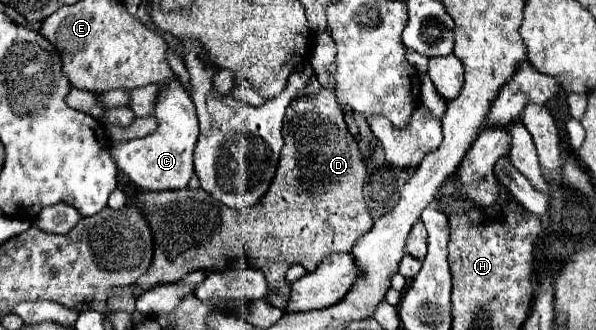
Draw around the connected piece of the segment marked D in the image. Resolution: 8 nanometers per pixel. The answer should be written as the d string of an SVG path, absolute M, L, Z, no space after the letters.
M321 89L311 97L301 97L289 105L287 119L283 119L283 139L281 159L277 165L275 179L265 193L265 197L255 205L235 213L235 223L223 223L223 205L205 193L203 189L189 191L151 191L137 197L139 205L145 207L145 217L153 229L155 257L145 275L137 279L141 287L139 293L165 283L177 281L195 269L207 271L229 271L229 269L259 269L265 273L271 287L279 289L279 295L267 295L267 299L285 309L289 297L289 287L285 285L285 273L291 265L303 265L307 271L317 269L321 259L333 251L351 251L353 243L373 227L373 217L369 213L367 201L363 197L365 163L357 149L353 135L349 133L343 111L337 105L335 93L331 89Z

